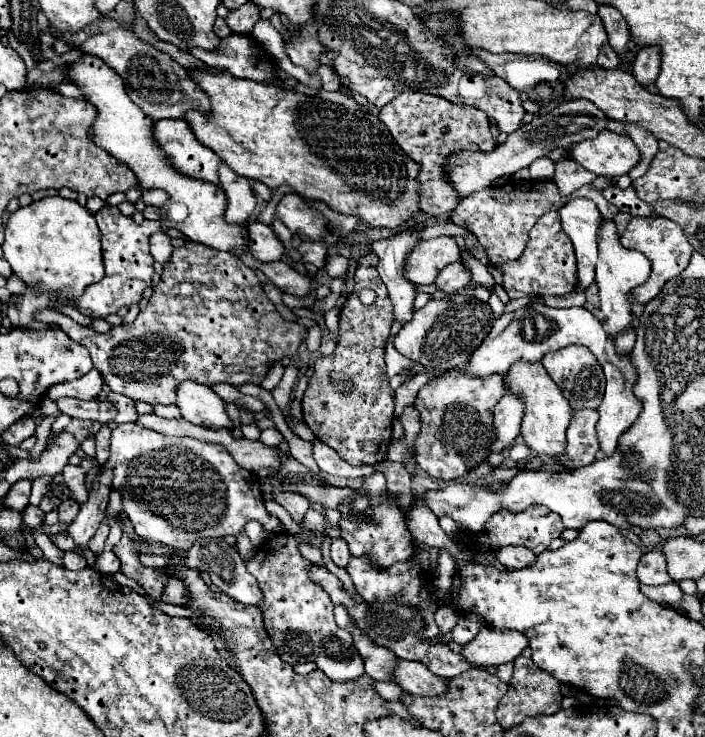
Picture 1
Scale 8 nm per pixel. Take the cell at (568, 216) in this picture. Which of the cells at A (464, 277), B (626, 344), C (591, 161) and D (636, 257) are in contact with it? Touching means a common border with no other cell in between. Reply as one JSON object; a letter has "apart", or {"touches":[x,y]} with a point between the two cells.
{"A":"apart","B":"apart","C":"apart","D":{"touches":[596,249]}}

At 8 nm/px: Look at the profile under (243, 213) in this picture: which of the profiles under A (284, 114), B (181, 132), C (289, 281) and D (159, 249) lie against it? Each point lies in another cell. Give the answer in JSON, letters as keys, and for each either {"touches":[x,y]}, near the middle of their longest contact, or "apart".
{"A":{"touches":[234,171]},"B":{"touches":[217,173]},"C":"apart","D":"apart"}

